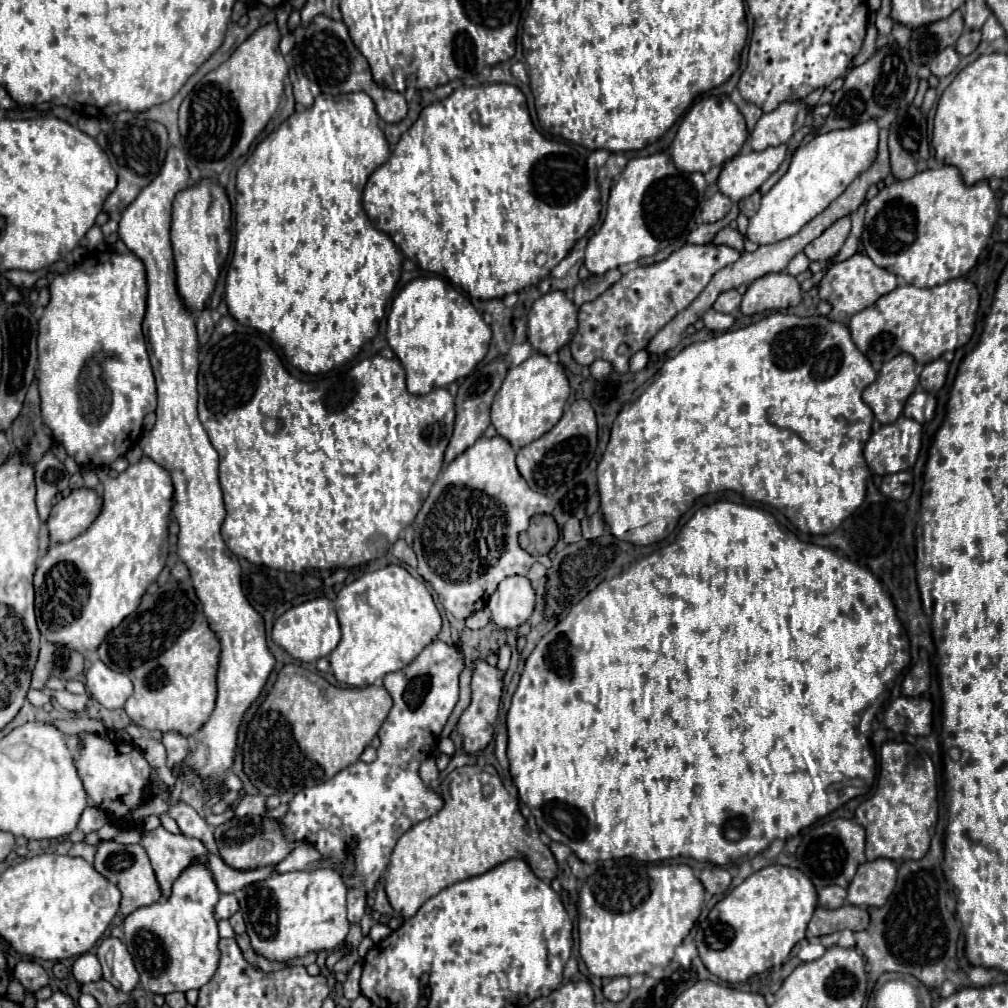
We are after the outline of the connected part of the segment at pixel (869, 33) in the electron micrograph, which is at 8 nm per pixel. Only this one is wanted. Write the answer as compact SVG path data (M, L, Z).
M872 25L866 31L863 46L860 52L849 64L849 69L859 66L866 62L876 51L877 29Z

